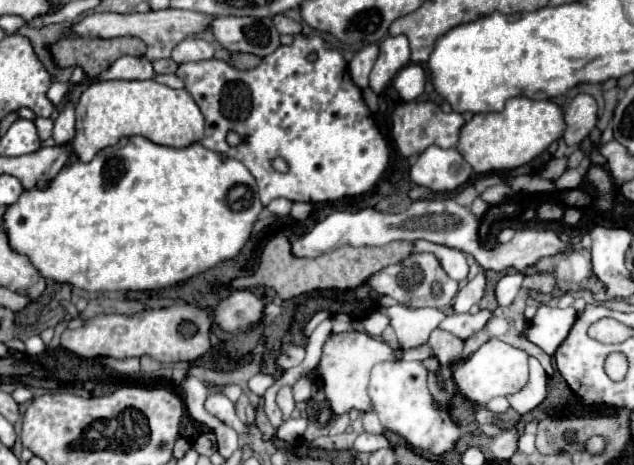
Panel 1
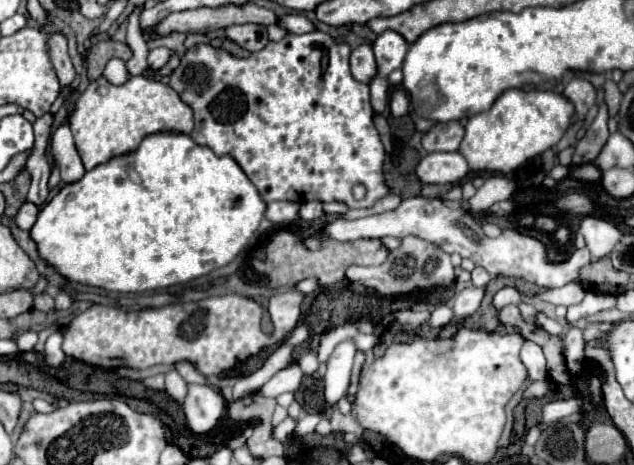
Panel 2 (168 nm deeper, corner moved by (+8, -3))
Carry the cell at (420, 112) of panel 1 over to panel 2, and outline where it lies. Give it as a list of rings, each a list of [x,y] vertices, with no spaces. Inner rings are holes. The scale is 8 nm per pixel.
[[[459,121],[439,123],[423,137],[423,147],[427,151],[457,151],[463,139],[463,125]]]

